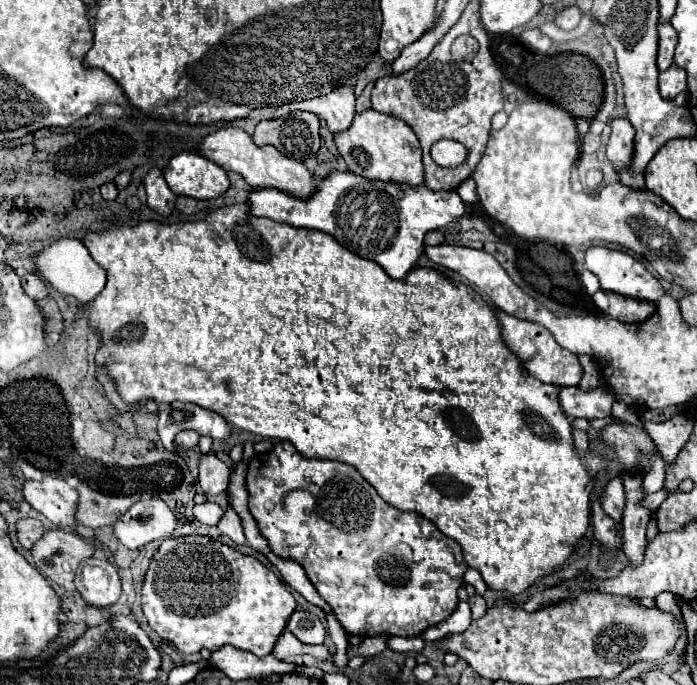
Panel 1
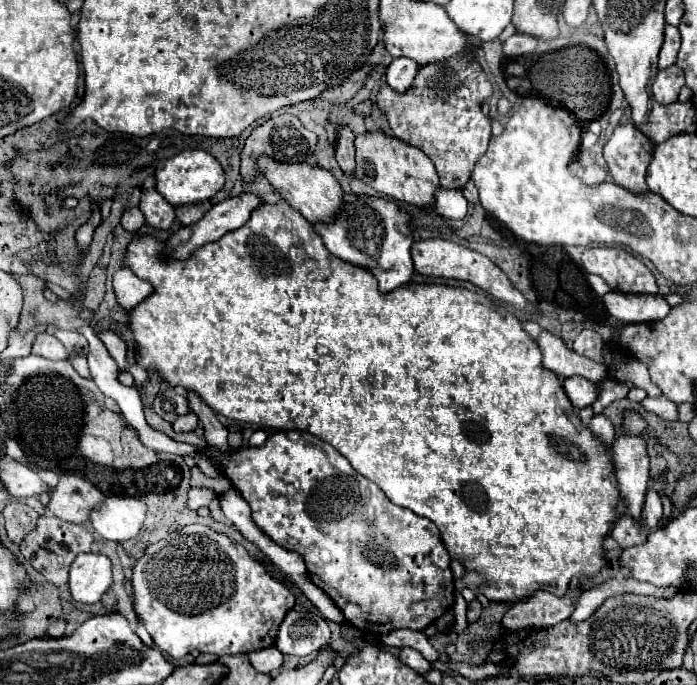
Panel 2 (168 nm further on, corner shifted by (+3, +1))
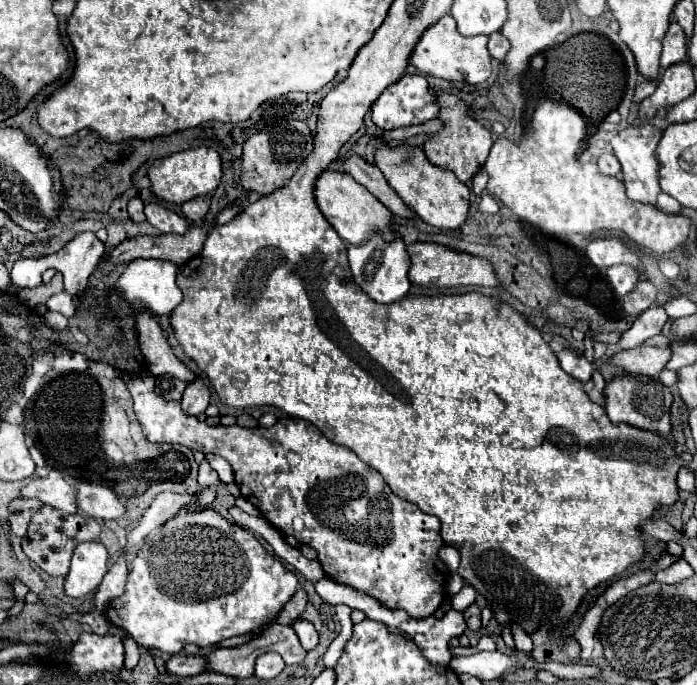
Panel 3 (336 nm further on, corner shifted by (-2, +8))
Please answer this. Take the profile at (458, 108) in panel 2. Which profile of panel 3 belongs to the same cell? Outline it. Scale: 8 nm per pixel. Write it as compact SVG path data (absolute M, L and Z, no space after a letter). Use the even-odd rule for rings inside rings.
M437 94L437 102L441 106L439 118L445 122L445 128L439 134L435 134L429 142L425 142L425 156L433 166L451 170L461 182L467 182L485 164L489 148L493 144L491 134L481 122L477 122L469 116L469 110L463 104L463 100L451 96L451 94Z

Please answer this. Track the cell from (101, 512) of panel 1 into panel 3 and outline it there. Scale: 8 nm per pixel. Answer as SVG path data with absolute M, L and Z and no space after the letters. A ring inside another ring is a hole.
M51 470L47 478L33 478L21 494L23 498L37 498L43 504L49 504L53 508L59 508L63 512L75 514L77 504L75 504L75 490L69 480L61 476L59 470Z

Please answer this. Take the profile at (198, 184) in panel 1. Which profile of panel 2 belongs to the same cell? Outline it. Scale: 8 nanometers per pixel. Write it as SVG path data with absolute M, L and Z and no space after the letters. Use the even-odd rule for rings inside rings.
M184 149L174 157L160 161L156 165L154 177L156 177L156 189L160 191L160 195L166 197L166 201L170 201L174 207L212 199L224 187L224 169L210 153L200 149Z

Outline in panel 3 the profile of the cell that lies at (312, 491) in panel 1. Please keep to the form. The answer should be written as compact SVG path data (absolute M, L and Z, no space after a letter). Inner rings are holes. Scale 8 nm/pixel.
M143 370L143 372L121 372L119 378L127 384L131 396L133 396L133 400L135 400L135 414L137 414L141 426L143 426L143 434L145 434L147 440L157 442L157 444L163 444L163 442L167 442L167 444L181 444L181 446L187 446L187 448L191 448L191 450L201 450L201 452L211 452L211 454L223 456L223 458L233 466L233 470L235 470L235 482L237 482L241 494L243 494L251 504L255 504L255 506L261 510L261 514L265 516L265 520L267 520L271 526L275 526L279 532L291 534L291 536L295 536L301 544L307 544L307 546L315 548L317 554L319 554L319 562L321 562L321 566L323 566L323 570L325 570L325 576L329 576L329 578L333 578L333 580L339 580L341 584L353 586L353 588L357 588L357 590L361 590L361 592L371 594L373 598L377 598L377 600L379 600L381 604L385 604L387 608L393 608L393 610L395 610L395 608L403 608L403 610L407 610L407 614L411 614L411 618L431 616L431 614L441 606L441 602L443 602L443 598L445 598L445 588L443 588L443 584L445 584L445 580L447 580L447 576L449 576L449 570L447 570L447 566L441 562L441 558L437 556L437 550L443 546L443 540L441 540L441 534L439 534L439 528L441 528L439 518L421 512L415 504L411 504L411 502L399 498L397 494L393 494L391 488L385 484L383 476L381 476L377 470L373 470L371 466L367 466L365 462L361 462L361 460L355 456L355 452L351 452L349 448L339 446L339 444L327 440L313 424L309 424L309 422L303 420L303 418L289 418L289 416L287 416L287 418L279 418L271 428L261 428L261 426L257 426L257 428L241 428L241 426L237 426L237 424L235 424L235 426L209 426L207 422L199 422L195 416L183 414L181 402L163 400L161 396L157 396L157 394L155 394L155 380L153 380L155 376L153 376L151 372L145 372L145 370Z

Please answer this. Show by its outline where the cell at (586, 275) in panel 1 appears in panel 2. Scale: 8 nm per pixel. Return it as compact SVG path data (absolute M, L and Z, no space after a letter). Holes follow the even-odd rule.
M588 275L588 283L592 285L592 289L596 291L596 295L598 295L598 297L606 295L608 291L612 291L612 289L604 283L604 279L602 279L602 277L598 277L598 275Z

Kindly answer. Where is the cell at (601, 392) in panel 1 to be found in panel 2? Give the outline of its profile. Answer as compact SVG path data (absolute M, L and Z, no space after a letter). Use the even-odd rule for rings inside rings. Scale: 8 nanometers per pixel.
M568 377L568 379L564 379L564 391L576 409L584 409L596 401L600 383L604 383L604 381L594 383L594 381L582 379L582 377Z

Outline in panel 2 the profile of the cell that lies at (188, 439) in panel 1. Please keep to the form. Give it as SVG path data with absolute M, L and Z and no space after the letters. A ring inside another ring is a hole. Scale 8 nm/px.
M192 413L190 415L184 415L184 417L178 417L172 423L172 427L174 427L176 433L190 433L190 431L196 429L196 425L198 425L198 417L192 415Z

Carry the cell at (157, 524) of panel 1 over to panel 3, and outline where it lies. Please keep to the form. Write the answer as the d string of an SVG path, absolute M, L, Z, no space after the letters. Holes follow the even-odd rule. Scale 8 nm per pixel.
M77 482L75 500L83 514L97 520L115 520L125 514L125 504L121 498L111 488L95 482Z

